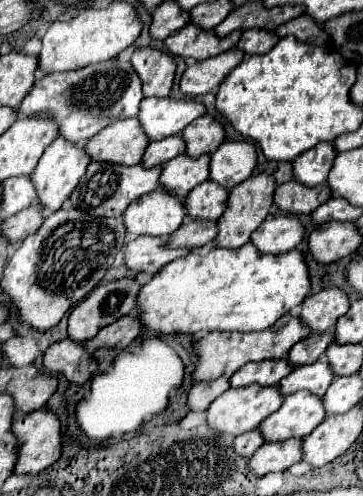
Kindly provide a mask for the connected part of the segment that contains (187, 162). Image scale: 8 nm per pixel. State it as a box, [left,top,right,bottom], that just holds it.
[160,153,210,199]

